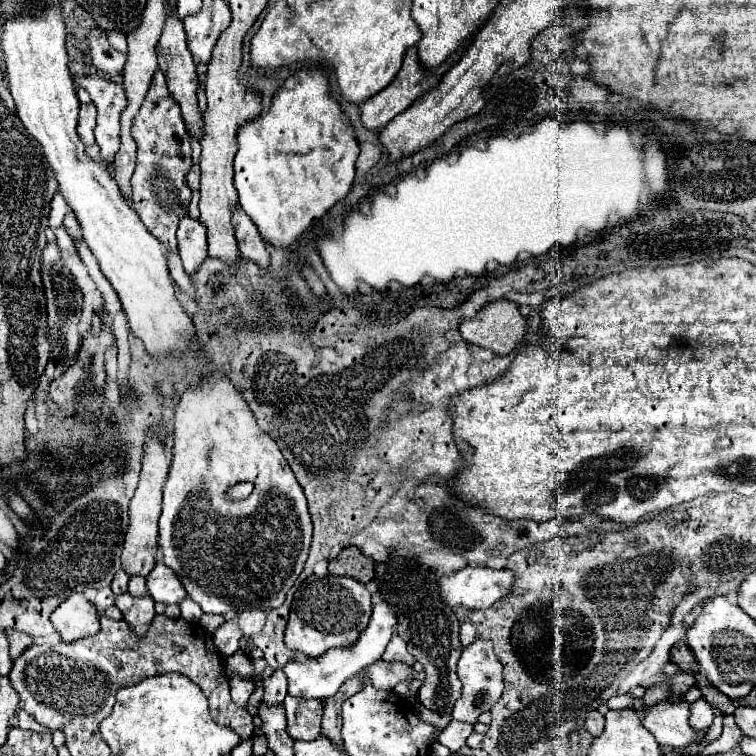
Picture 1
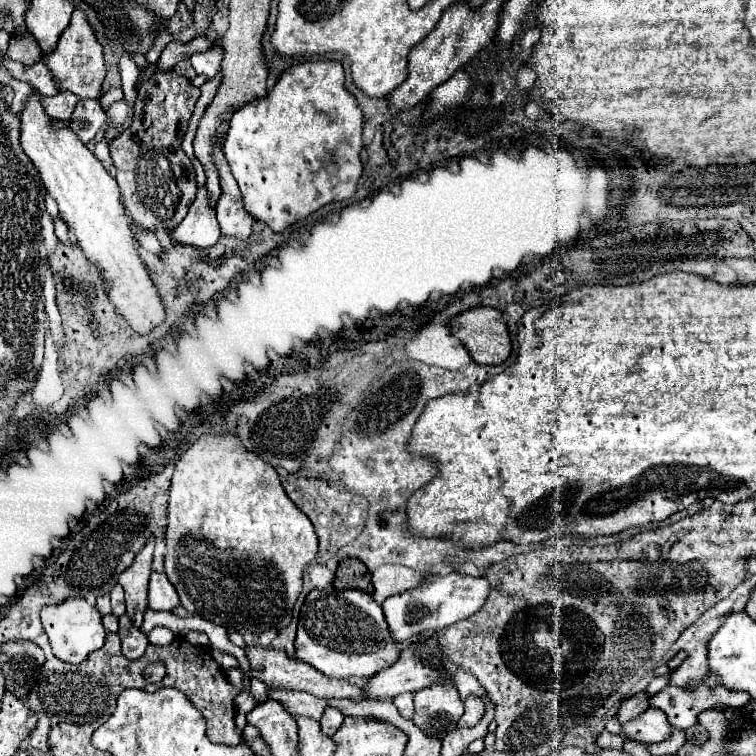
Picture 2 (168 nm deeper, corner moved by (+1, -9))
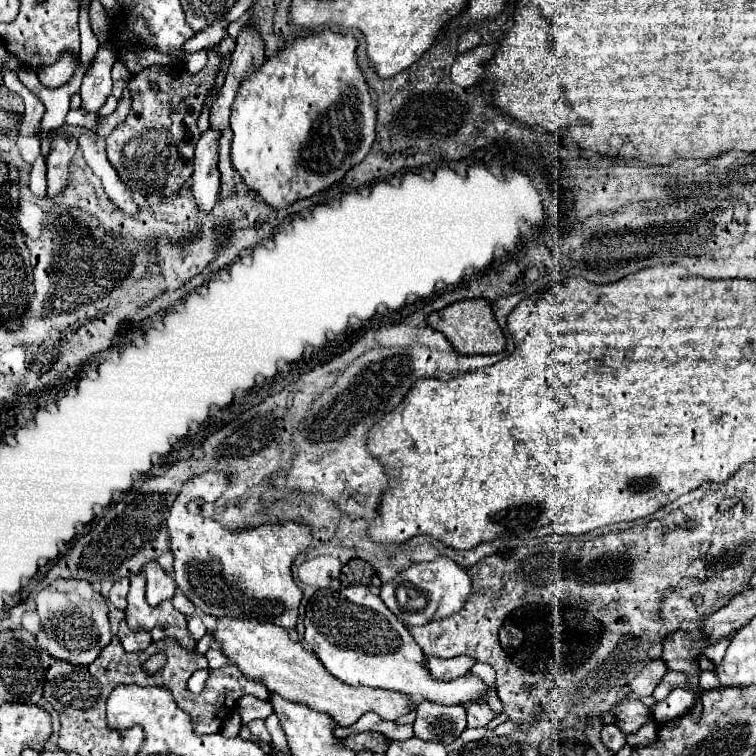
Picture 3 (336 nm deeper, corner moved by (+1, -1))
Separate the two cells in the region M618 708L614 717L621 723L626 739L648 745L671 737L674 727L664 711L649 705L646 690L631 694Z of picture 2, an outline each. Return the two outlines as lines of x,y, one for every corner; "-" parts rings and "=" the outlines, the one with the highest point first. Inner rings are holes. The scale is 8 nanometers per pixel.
641,690
623,700
614,717
619,720
621,726
625,726
629,720
637,719
638,715
645,712
648,707
650,707
648,694
646,690
=
650,706
637,719
629,720
622,726
622,734
626,739
648,745
665,742
671,737
673,729
666,713

